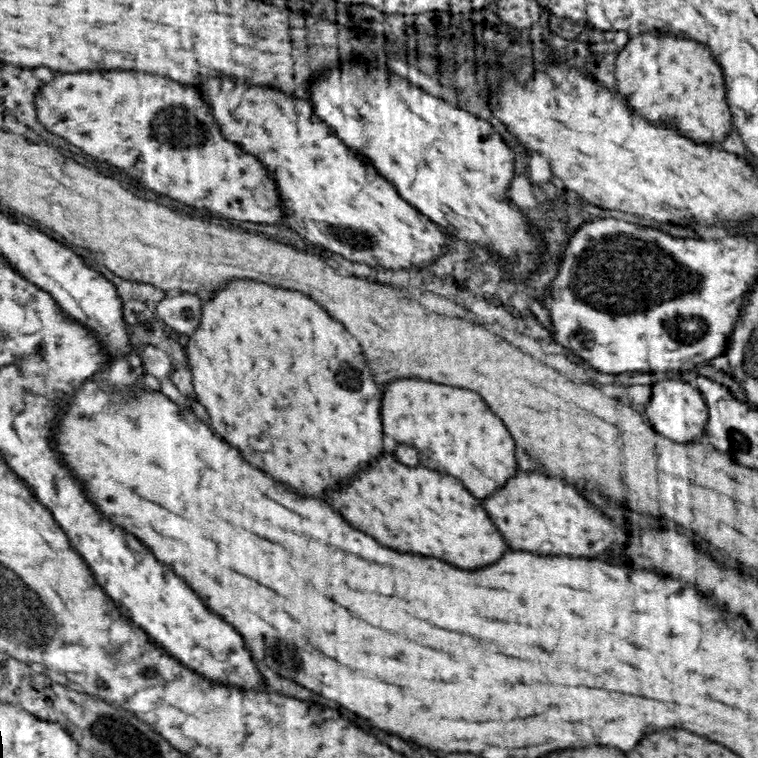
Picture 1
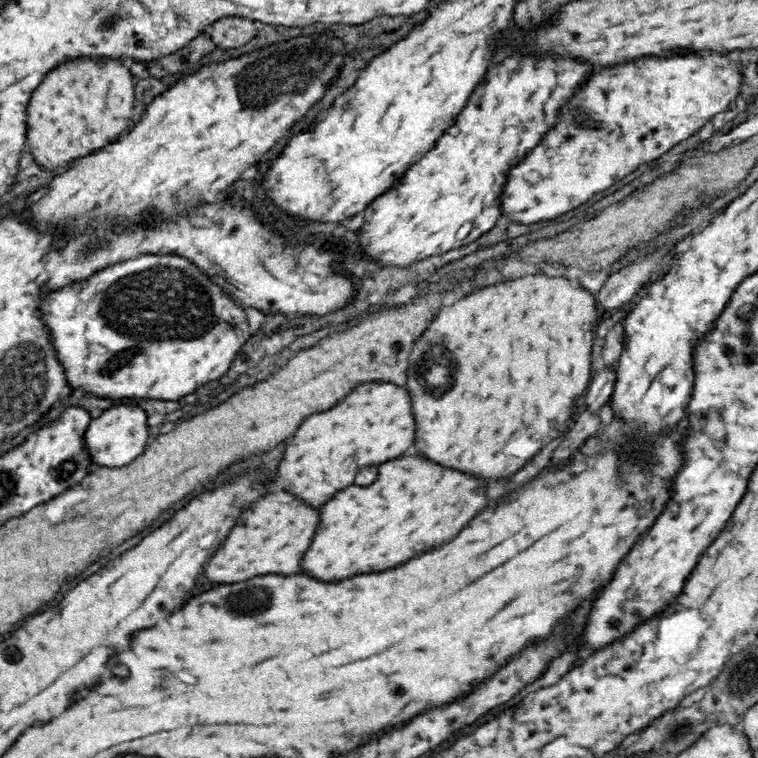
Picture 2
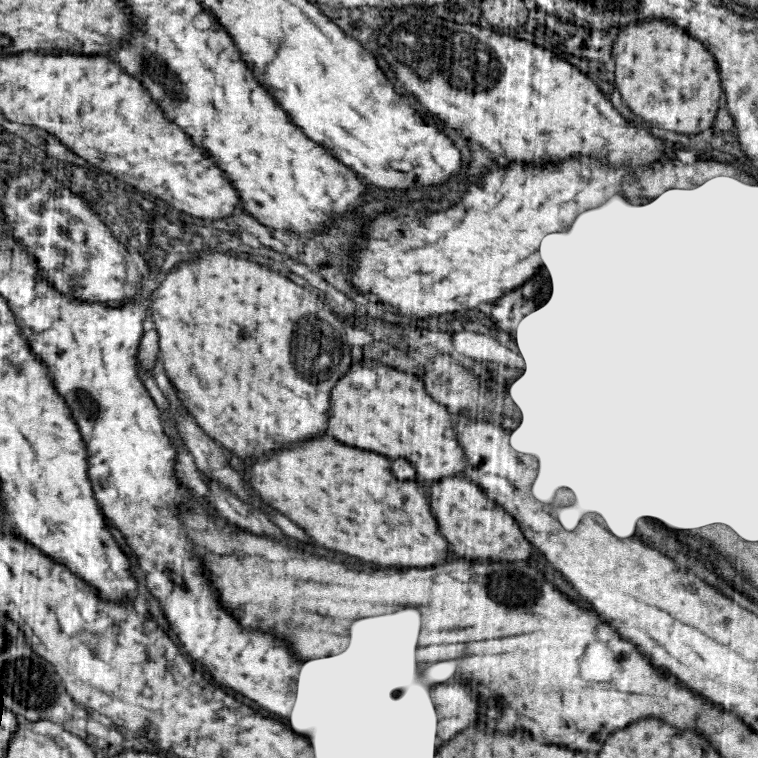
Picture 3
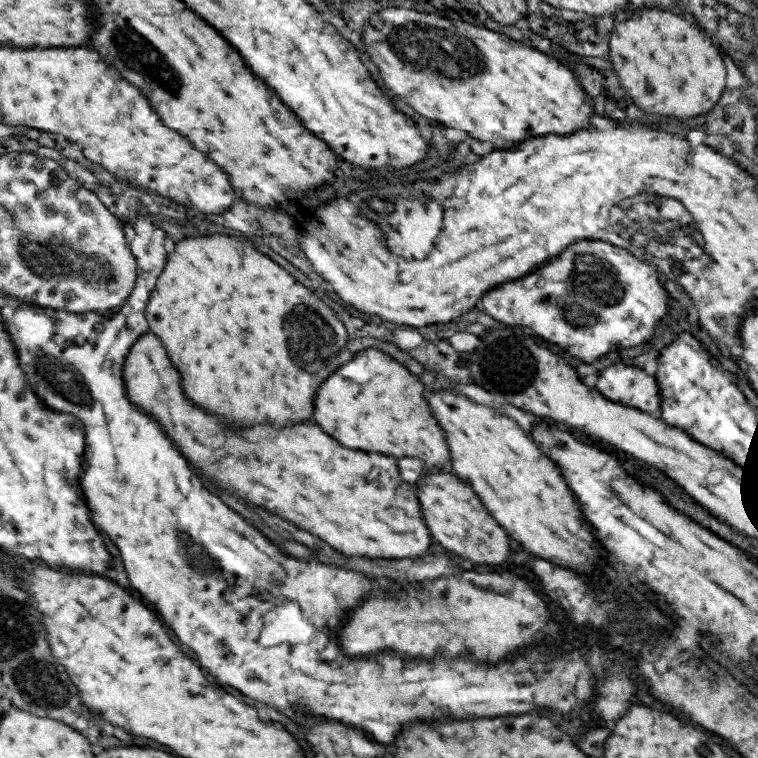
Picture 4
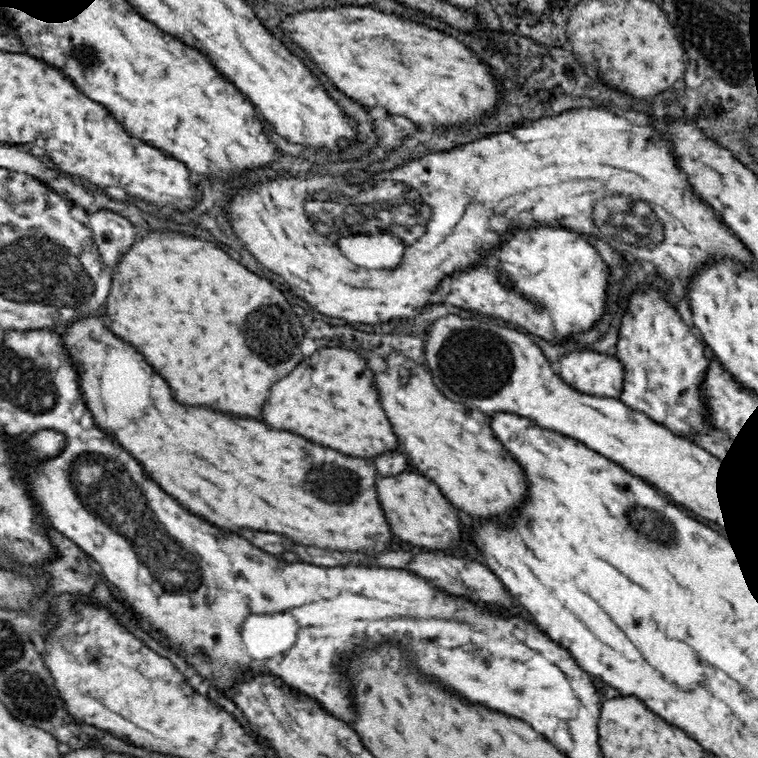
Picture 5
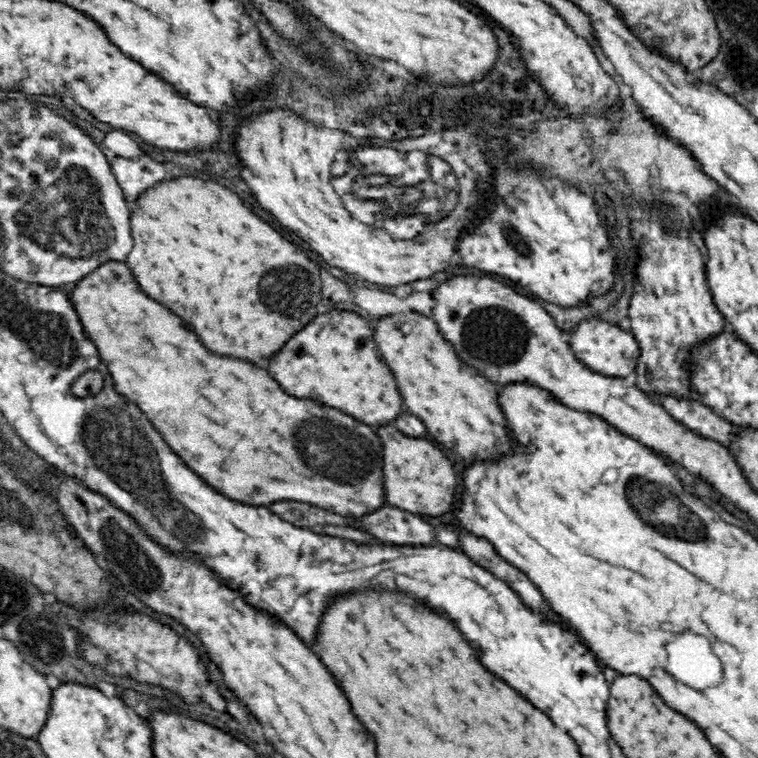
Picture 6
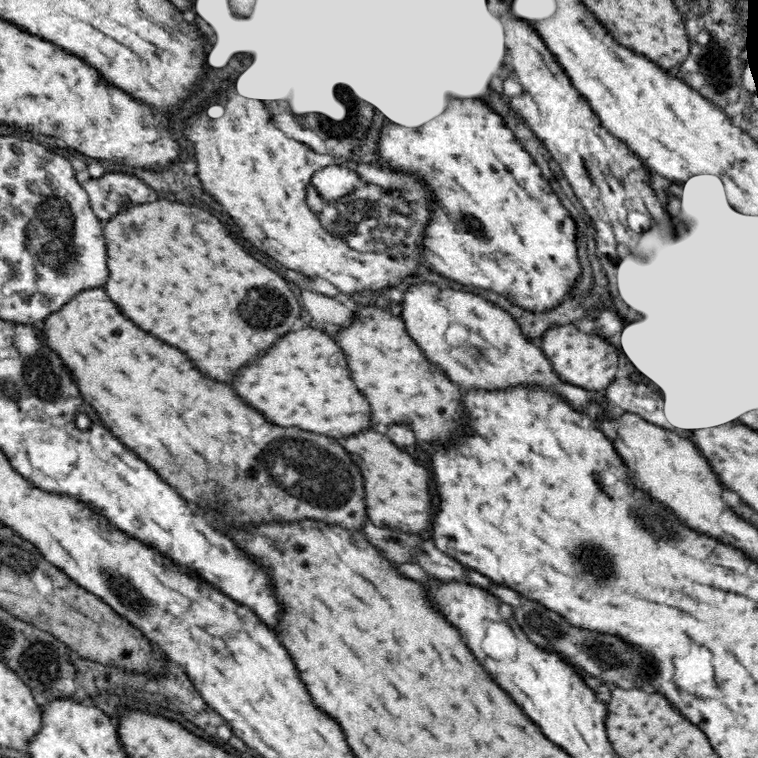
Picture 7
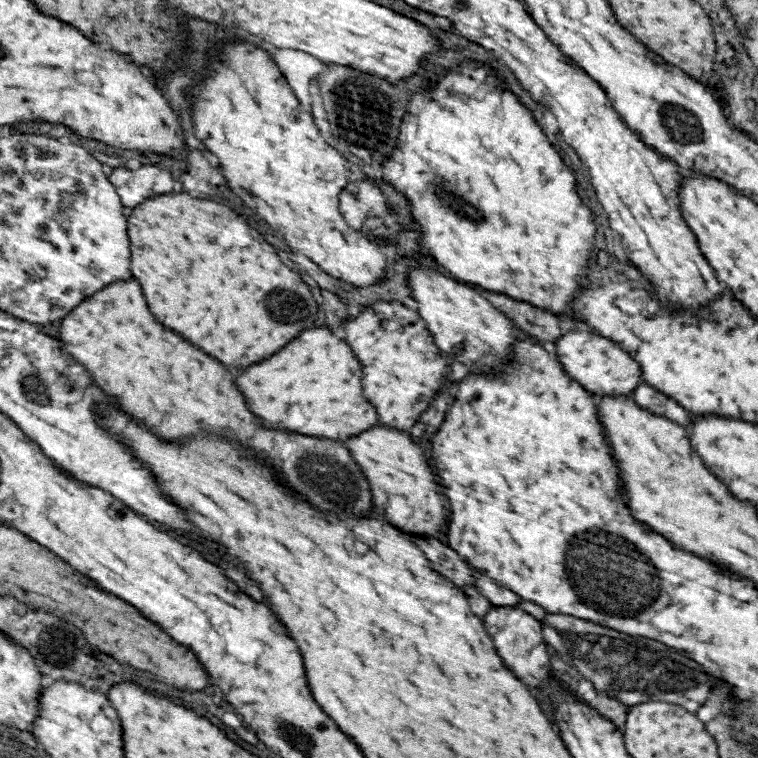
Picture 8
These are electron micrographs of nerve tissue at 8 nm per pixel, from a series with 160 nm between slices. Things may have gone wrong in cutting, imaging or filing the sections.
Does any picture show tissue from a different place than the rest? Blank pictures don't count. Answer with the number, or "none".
none

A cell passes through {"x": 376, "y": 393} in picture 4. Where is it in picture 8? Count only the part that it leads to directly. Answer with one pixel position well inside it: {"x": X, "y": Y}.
{"x": 313, "y": 388}

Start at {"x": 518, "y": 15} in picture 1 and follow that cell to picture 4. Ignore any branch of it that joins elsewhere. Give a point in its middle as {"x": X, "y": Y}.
{"x": 499, "y": 0}

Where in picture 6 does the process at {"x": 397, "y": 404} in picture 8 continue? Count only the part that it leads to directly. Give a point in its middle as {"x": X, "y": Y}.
{"x": 459, "y": 406}

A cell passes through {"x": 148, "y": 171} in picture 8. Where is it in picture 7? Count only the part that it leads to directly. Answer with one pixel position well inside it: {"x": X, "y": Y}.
{"x": 110, "y": 196}

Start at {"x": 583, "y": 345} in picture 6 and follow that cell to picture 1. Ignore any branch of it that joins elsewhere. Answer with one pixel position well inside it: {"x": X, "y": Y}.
{"x": 677, "y": 410}

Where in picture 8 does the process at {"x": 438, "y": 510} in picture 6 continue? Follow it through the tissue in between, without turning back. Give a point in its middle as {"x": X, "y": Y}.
{"x": 402, "y": 487}

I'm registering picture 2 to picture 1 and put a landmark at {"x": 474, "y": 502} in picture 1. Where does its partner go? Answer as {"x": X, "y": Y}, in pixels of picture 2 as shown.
{"x": 316, "y": 523}

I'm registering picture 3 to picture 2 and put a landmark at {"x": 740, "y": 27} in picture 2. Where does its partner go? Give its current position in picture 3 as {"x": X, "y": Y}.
{"x": 0, "y": 35}

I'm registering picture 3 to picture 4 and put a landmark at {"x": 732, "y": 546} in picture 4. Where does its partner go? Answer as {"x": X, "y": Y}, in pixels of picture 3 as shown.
{"x": 732, "y": 546}

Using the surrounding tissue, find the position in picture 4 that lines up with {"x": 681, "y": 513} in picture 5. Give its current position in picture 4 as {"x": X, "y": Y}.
{"x": 707, "y": 521}

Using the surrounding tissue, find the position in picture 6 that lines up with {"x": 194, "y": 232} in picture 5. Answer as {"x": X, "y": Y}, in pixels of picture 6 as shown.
{"x": 222, "y": 192}

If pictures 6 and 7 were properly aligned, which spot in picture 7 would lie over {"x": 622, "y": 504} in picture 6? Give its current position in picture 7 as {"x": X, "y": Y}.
{"x": 613, "y": 516}

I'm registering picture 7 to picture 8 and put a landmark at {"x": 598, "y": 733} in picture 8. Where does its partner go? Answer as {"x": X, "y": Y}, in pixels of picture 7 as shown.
{"x": 580, "y": 722}

